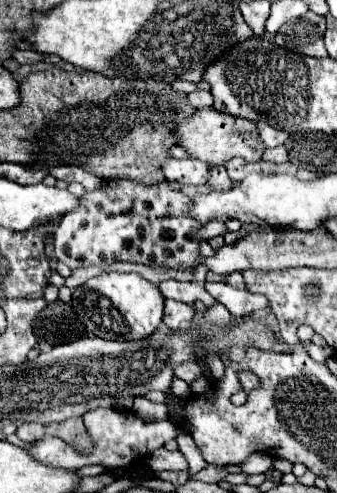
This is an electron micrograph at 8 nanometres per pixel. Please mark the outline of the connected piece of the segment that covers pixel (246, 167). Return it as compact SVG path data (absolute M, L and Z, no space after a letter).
M232 159L232 161L228 161L228 163L226 163L226 167L228 167L228 173L230 173L230 177L232 177L232 179L242 179L248 171L256 169L254 165L244 163L244 161L240 161L240 159Z

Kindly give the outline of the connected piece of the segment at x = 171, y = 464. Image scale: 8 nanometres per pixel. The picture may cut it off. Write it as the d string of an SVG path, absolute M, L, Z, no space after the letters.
M162 447L162 449L156 449L154 453L150 453L148 467L156 473L158 471L182 471L182 469L188 469L188 463L180 451L166 451Z

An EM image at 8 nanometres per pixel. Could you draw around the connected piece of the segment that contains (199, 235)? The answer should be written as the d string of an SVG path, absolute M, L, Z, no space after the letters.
M211 221L207 223L205 227L201 228L194 236L195 239L208 240L208 238L213 238L218 235L224 235L229 232L224 223L219 221Z

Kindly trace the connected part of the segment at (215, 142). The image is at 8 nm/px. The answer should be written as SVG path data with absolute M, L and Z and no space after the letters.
M212 107L198 109L186 121L178 123L174 129L174 135L178 137L178 145L184 147L190 157L196 157L208 165L224 165L232 157L242 157L246 161L260 161L264 151L264 145L254 121L220 113Z

